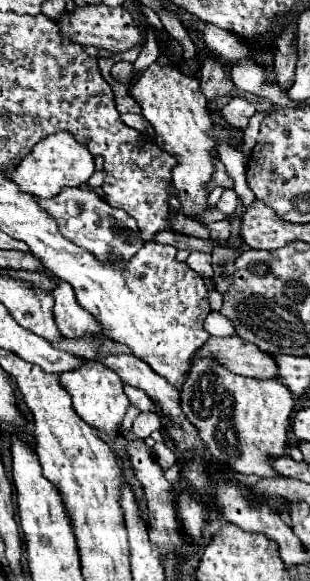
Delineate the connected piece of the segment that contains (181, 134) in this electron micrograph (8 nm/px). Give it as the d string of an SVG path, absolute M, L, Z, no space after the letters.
M153 62L133 84L131 96L143 110L143 118L155 130L155 142L177 160L173 168L173 186L179 190L181 212L187 218L197 222L199 214L209 210L209 188L207 182L213 178L215 172L215 156L213 150L217 148L215 138L209 134L213 130L213 120L207 110L207 98L201 92L199 80L195 76L185 76L177 68L163 68Z

